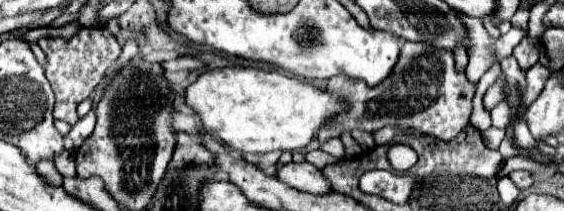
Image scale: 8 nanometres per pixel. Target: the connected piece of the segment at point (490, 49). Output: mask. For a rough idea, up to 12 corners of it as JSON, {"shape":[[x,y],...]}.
{"shape":[[465,18],[467,76],[479,82],[527,36],[511,28],[493,40],[481,18]]}

